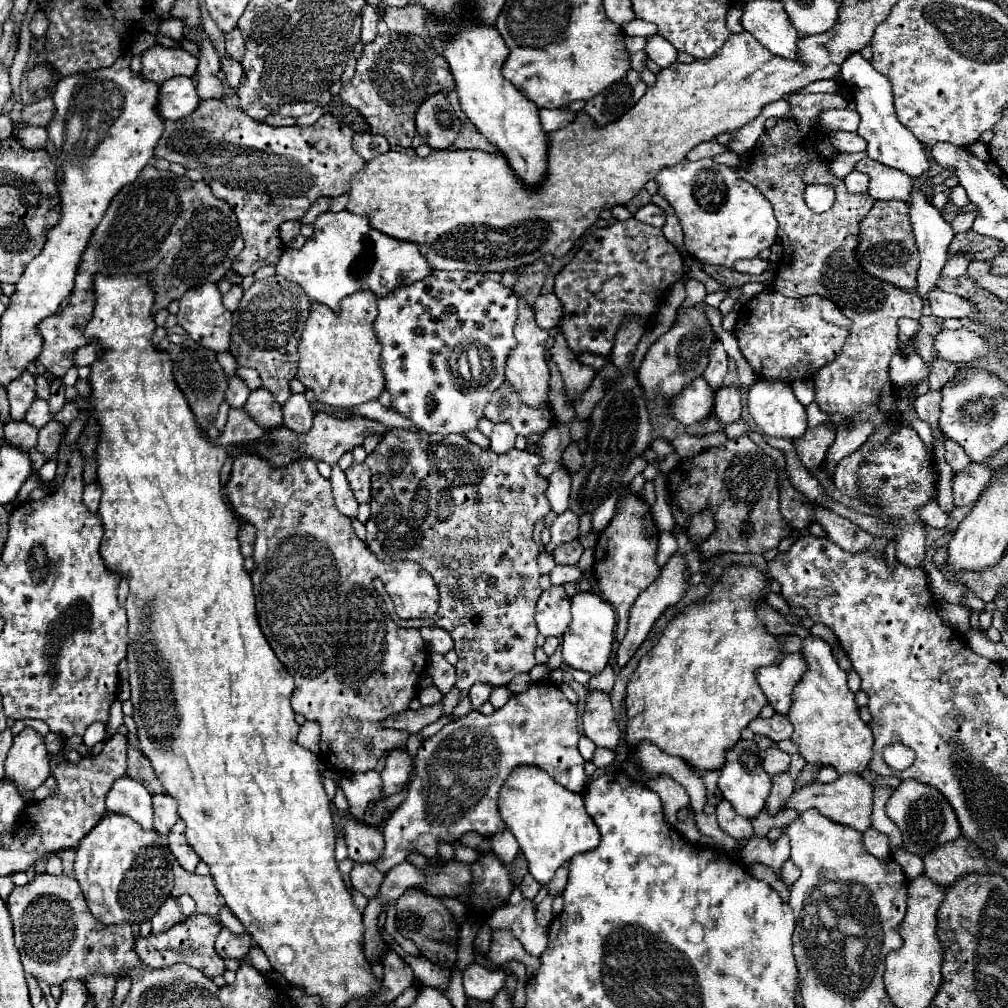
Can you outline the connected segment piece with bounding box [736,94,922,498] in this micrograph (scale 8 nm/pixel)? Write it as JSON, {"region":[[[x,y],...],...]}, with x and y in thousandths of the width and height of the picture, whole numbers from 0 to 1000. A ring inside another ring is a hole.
{"region":[[[786,93],[786,95],[782,95],[782,103],[784,103],[784,111],[780,115],[774,115],[772,123],[764,129],[758,129],[758,133],[752,137],[752,141],[746,147],[746,153],[742,157],[742,169],[736,171],[736,167],[730,165],[730,171],[734,173],[734,177],[738,177],[746,185],[750,185],[768,204],[768,214],[772,218],[772,234],[774,234],[776,246],[778,246],[776,256],[772,260],[770,276],[768,276],[768,288],[778,292],[778,294],[784,294],[784,296],[813,292],[813,294],[825,298],[845,317],[845,327],[843,327],[843,333],[841,333],[833,353],[829,353],[829,357],[825,357],[825,361],[819,361],[817,365],[813,365],[813,369],[808,373],[808,381],[810,381],[810,401],[815,409],[819,409],[819,411],[833,409],[841,415],[841,419],[859,419],[861,417],[869,423],[869,429],[861,435],[861,438],[857,442],[853,442],[853,446],[849,446],[847,450],[833,456],[829,462],[829,470],[827,470],[829,484],[835,490],[851,494],[853,488],[851,488],[849,466],[853,464],[859,448],[865,442],[879,438],[881,431],[885,431],[891,423],[891,419],[889,419],[889,387],[885,385],[885,379],[881,375],[881,361],[891,347],[891,321],[889,319],[895,313],[911,317],[915,313],[915,298],[913,298],[913,294],[909,294],[901,288],[893,288],[887,282],[879,282],[877,278],[869,278],[867,274],[861,274],[861,270],[857,270],[857,266],[853,266],[853,260],[849,256],[849,246],[853,240],[853,218],[857,218],[857,214],[863,210],[867,196],[861,190],[855,190],[855,192],[841,190],[837,185],[837,179],[829,177],[825,171],[821,171],[821,163],[825,159],[817,157],[812,151],[812,141],[813,141],[815,133],[808,127],[813,111],[817,111],[821,107],[839,107],[841,105],[839,99],[831,93]],[[802,183],[827,183],[829,200],[821,210],[810,212],[800,204],[798,187]]]}

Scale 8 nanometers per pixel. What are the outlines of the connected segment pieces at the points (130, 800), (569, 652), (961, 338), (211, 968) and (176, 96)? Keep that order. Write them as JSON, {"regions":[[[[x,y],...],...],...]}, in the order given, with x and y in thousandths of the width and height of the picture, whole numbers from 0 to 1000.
{"regions":[[[[121,770],[113,776],[105,790],[105,804],[129,810],[141,821],[151,823],[151,790],[135,774]]],[[[571,589],[567,593],[567,619],[560,629],[558,639],[558,651],[562,661],[569,665],[579,665],[585,671],[593,671],[605,655],[609,639],[609,623],[611,623],[611,607],[601,595],[597,595],[591,589]]],[[[935,327],[929,337],[929,349],[933,355],[942,359],[966,359],[972,353],[978,353],[980,341],[976,335],[972,335],[968,329],[962,327]]],[[[192,907],[190,911],[171,919],[167,925],[161,925],[159,929],[155,929],[155,927],[139,929],[137,927],[133,933],[133,942],[139,948],[139,952],[149,960],[163,960],[163,958],[181,954],[181,956],[188,956],[188,958],[196,960],[206,970],[212,970],[212,968],[218,968],[224,964],[222,952],[212,942],[212,933],[218,923],[220,923],[220,917],[214,911],[208,911],[202,907]]],[[[175,75],[159,85],[159,117],[163,119],[179,119],[190,113],[196,101],[198,97],[188,77]]]]}

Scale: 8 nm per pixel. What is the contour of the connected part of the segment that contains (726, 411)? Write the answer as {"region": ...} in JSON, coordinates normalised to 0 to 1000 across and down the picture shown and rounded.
{"region":[[[716,383],[708,393],[708,413],[716,421],[724,421],[734,417],[736,395],[732,383]]]}

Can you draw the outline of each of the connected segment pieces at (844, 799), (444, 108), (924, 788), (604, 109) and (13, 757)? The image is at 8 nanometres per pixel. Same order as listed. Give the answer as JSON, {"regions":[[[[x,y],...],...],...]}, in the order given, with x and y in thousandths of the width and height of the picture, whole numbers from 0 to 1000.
{"regions":[[[[839,768],[839,770],[833,770],[831,774],[823,776],[823,778],[800,778],[800,780],[794,780],[786,786],[784,794],[778,796],[778,802],[774,804],[780,804],[780,802],[786,802],[790,806],[798,806],[802,802],[810,802],[815,810],[819,810],[821,813],[829,815],[829,817],[837,817],[837,819],[843,819],[843,821],[849,821],[851,825],[859,825],[863,819],[865,819],[865,780],[851,768]]],[[[440,91],[427,95],[413,111],[413,127],[415,133],[429,149],[444,149],[448,147],[454,131],[456,119]]],[[[899,774],[885,786],[879,798],[879,808],[895,823],[897,843],[911,849],[917,849],[933,837],[952,829],[952,817],[940,794],[929,782],[915,778],[911,774]]],[[[625,69],[619,79],[609,83],[609,87],[601,87],[591,97],[583,99],[579,111],[589,119],[591,125],[601,125],[611,121],[619,111],[623,111],[641,91],[641,83],[637,81],[635,71]]],[[[24,722],[14,730],[14,738],[6,752],[6,772],[10,772],[20,786],[36,784],[50,770],[48,744],[44,730],[34,722]]]]}

